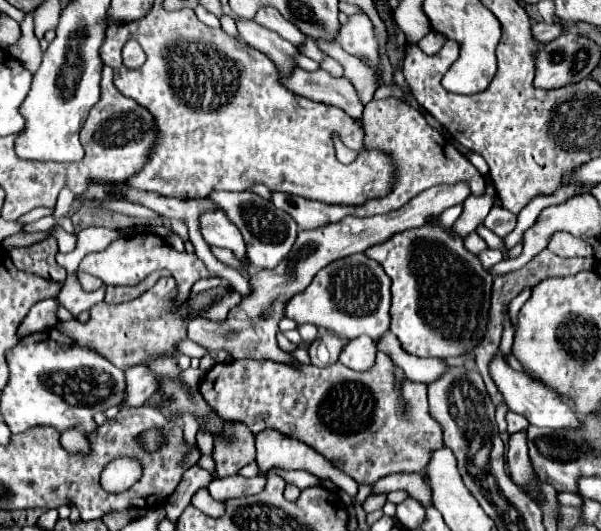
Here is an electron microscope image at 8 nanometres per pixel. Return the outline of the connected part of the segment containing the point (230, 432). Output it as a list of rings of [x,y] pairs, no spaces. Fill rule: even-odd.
[[[241,421],[225,425],[223,433],[213,443],[213,461],[217,477],[235,475],[245,465],[255,461],[255,435],[245,427],[239,429],[239,425]]]

